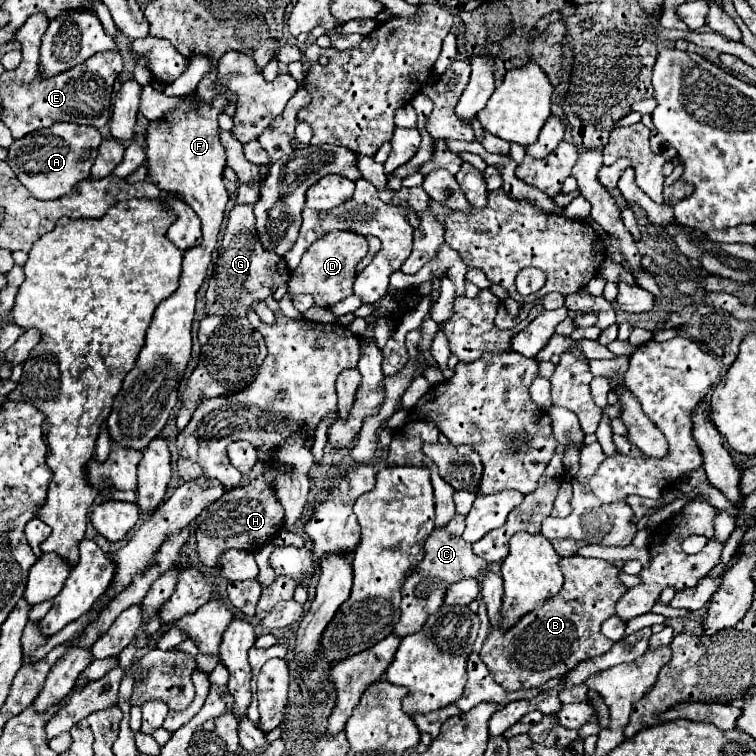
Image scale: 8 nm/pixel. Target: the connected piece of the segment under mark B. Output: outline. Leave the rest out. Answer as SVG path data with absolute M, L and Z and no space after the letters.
M580 556L562 558L560 566L564 572L562 590L542 608L536 608L526 614L516 626L506 632L496 630L502 606L502 578L494 572L480 576L482 598L486 600L492 624L490 634L482 646L480 658L488 666L494 680L508 692L540 688L544 682L548 682L548 678L564 676L582 660L606 654L614 644L612 640L602 636L600 624L606 618L614 616L618 598L628 590L618 578L620 570L606 560Z

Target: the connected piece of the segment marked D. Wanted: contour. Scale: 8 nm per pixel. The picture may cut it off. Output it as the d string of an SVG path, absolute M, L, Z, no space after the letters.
M334 230L316 240L304 254L300 266L294 270L294 276L290 278L288 292L290 294L312 294L316 306L330 308L336 302L348 298L354 294L354 278L356 278L356 266L358 262L368 254L368 242L364 236L356 232L346 230Z

